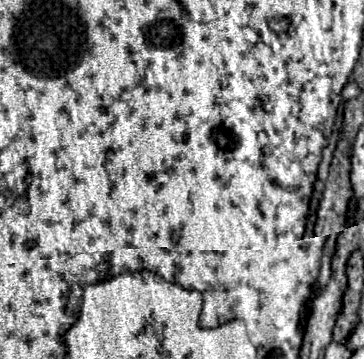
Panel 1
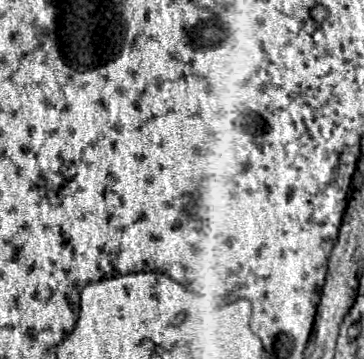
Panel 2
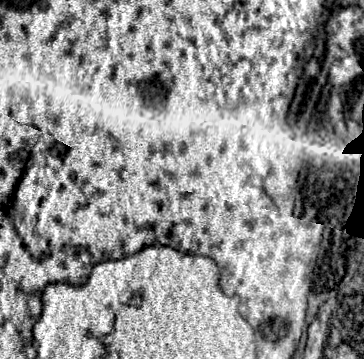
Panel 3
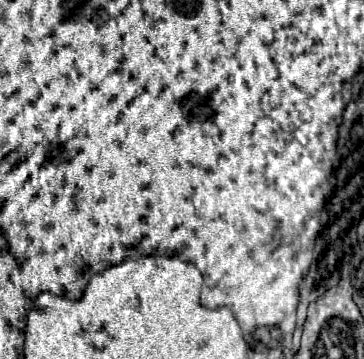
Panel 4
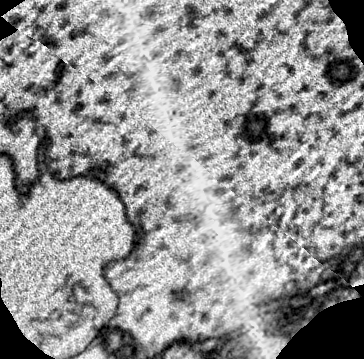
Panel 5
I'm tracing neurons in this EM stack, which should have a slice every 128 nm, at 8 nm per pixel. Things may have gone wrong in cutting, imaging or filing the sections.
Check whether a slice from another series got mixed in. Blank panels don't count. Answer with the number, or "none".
none

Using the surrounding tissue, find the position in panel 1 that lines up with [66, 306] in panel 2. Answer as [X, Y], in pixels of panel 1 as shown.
[61, 302]

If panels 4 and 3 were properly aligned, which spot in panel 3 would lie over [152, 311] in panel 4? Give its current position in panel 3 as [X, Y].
[159, 300]

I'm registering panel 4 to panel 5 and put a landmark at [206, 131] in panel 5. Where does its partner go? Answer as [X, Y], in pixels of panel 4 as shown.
[169, 142]

